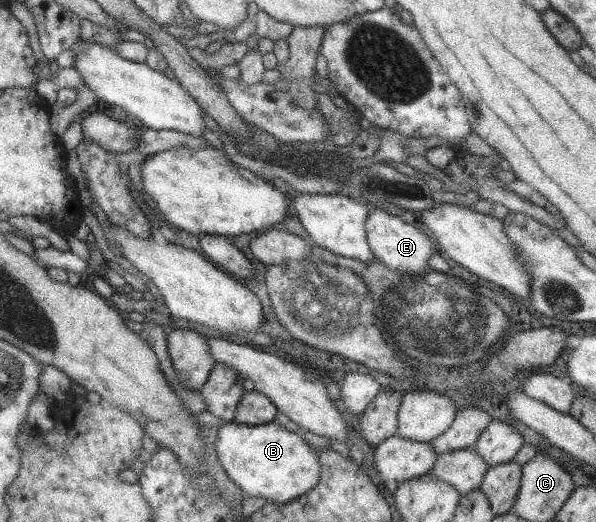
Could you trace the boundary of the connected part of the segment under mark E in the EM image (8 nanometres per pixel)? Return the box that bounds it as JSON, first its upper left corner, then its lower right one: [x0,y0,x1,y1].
[365,208,437,274]

